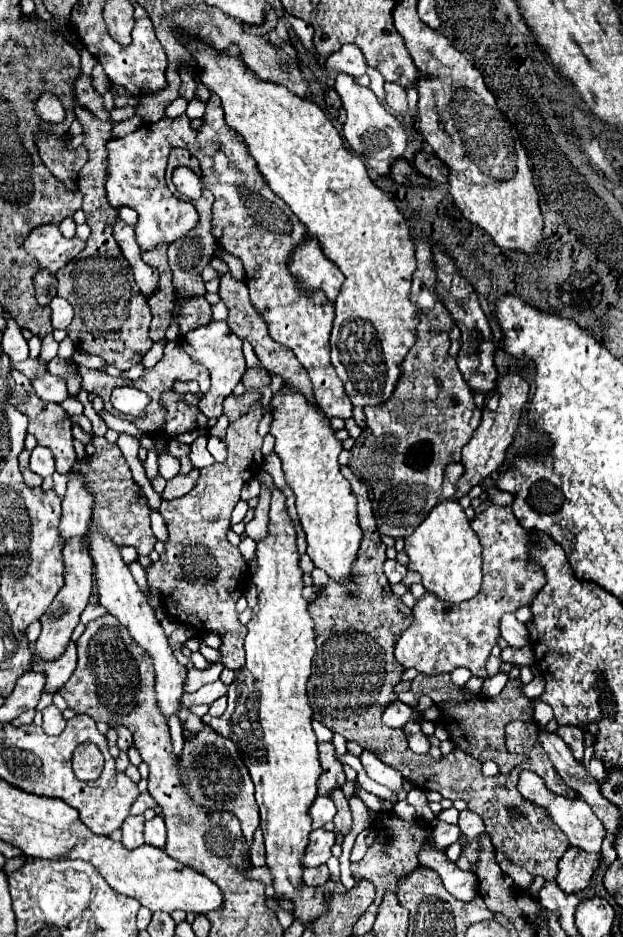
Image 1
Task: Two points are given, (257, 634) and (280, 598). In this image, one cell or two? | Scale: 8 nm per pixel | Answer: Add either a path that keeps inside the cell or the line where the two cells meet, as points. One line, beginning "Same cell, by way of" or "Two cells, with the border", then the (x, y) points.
Same cell, by way of (266, 618)

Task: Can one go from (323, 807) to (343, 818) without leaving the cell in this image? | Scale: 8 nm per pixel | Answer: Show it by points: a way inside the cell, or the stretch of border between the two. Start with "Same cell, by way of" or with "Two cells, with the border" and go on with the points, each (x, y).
Two cells, with the border (328, 796), (334, 802), (334, 805), (337, 809), (336, 816), (332, 819), (332, 822)

